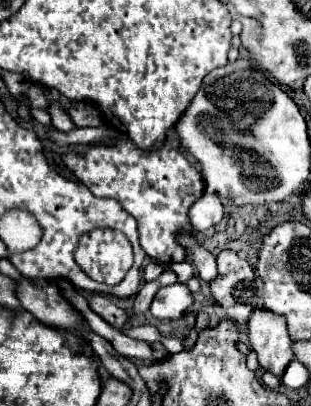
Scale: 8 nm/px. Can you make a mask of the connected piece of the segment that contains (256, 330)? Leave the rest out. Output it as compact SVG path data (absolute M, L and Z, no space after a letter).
M265 307L253 309L251 319L247 321L247 337L251 349L259 357L259 365L281 377L285 367L293 361L291 339L283 315L273 315Z

